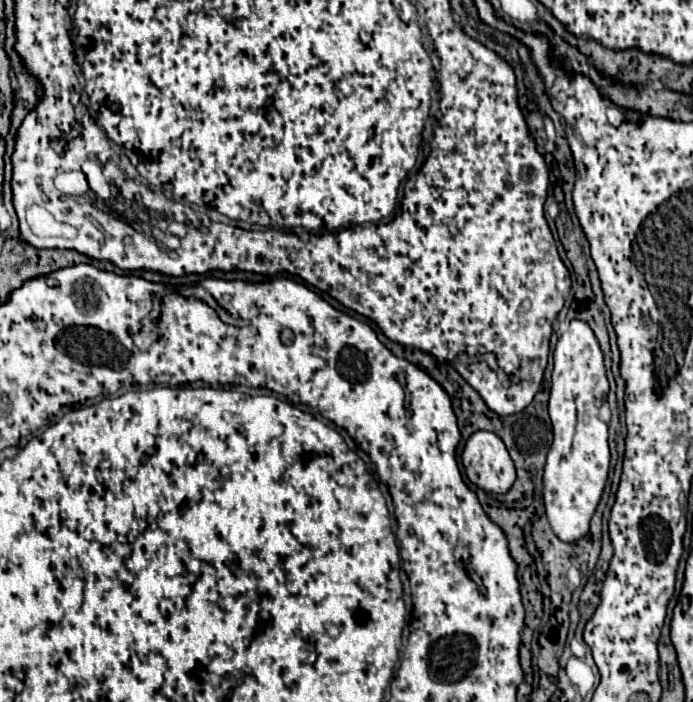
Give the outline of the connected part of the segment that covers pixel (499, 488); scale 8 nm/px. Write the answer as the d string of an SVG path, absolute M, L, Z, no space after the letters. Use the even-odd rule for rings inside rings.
M473 433L463 451L463 465L469 481L489 493L507 493L515 483L515 465L495 433Z

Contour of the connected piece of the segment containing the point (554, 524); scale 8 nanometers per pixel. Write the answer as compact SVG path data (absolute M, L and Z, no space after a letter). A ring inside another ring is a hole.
M573 319L567 331L559 337L553 361L549 417L555 437L544 467L543 500L553 533L565 543L575 543L589 533L589 521L609 475L611 453L607 443L607 423L599 419L597 407L609 391L609 381L599 341L591 327L581 319Z

